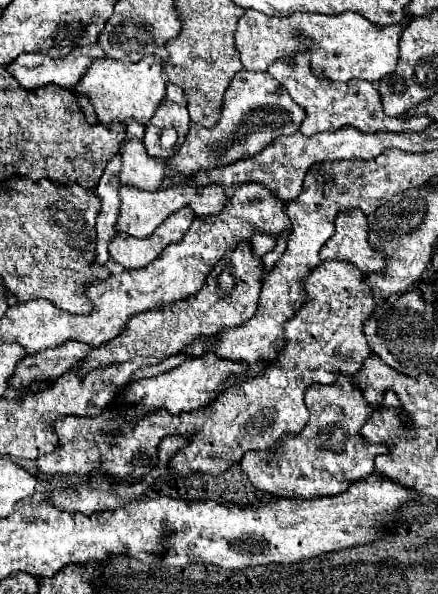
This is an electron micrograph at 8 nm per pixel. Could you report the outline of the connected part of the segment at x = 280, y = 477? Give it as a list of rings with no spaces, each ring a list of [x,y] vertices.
[[[336,377],[334,385],[312,385],[306,389],[306,407],[310,411],[310,421],[302,429],[300,435],[286,435],[282,445],[272,451],[246,453],[242,457],[240,467],[248,475],[250,483],[266,493],[288,497],[288,499],[314,499],[324,495],[338,495],[348,489],[356,479],[364,479],[374,471],[374,457],[380,453],[388,453],[386,445],[368,445],[360,437],[360,429],[370,419],[372,407],[364,401],[358,387],[352,385],[352,377]]]

